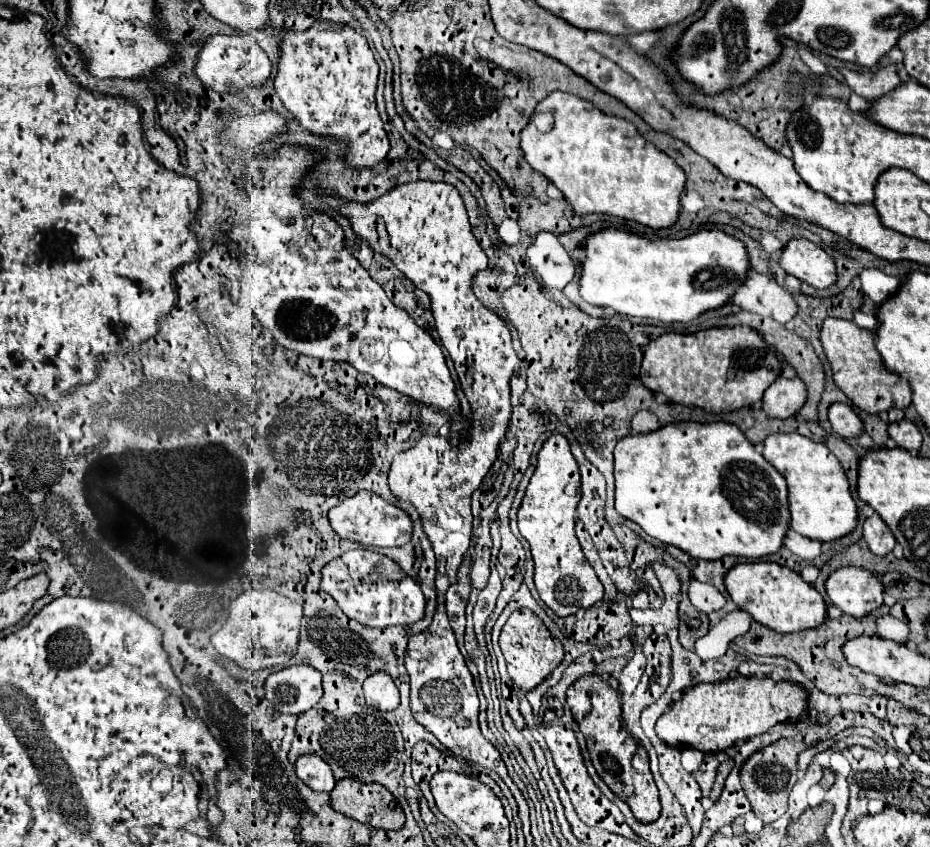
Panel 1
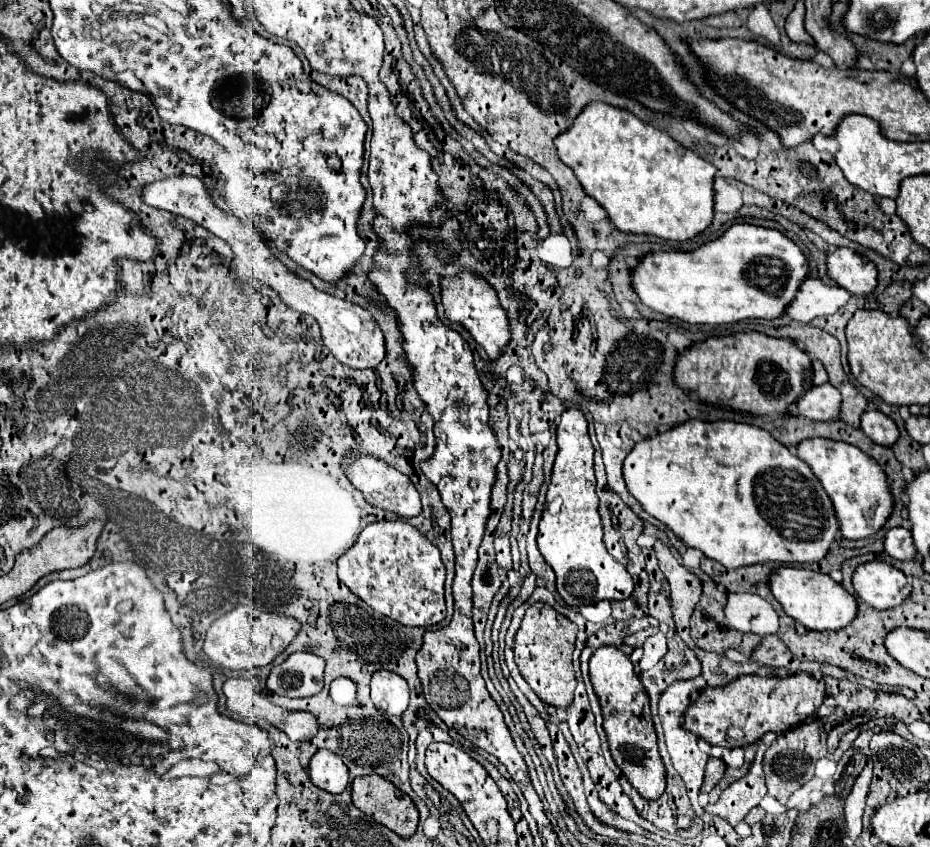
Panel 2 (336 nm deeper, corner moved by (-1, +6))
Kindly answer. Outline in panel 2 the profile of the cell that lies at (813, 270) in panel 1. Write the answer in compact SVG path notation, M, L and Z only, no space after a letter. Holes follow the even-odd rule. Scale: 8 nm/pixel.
M837 248L827 254L827 274L851 294L869 294L877 286L873 262L849 248Z

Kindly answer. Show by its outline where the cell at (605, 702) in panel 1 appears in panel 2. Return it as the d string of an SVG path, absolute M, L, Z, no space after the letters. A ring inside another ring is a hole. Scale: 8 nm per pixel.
M613 646L599 648L589 660L589 678L601 704L603 728L615 764L645 800L657 800L665 792L665 768L657 750L657 736L649 714L649 696L633 672L629 656Z

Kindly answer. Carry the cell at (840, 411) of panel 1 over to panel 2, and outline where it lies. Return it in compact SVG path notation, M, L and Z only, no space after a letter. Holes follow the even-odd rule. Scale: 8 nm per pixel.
M867 410L861 414L861 430L881 446L891 446L899 438L895 422L879 410Z

